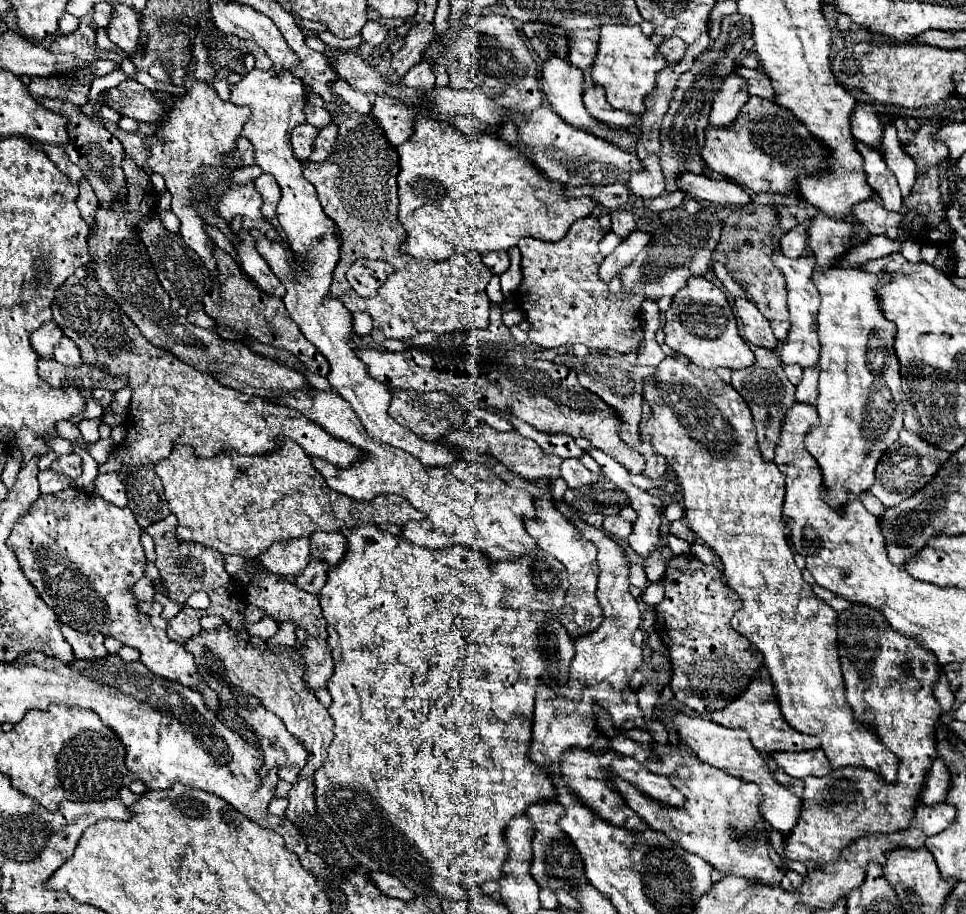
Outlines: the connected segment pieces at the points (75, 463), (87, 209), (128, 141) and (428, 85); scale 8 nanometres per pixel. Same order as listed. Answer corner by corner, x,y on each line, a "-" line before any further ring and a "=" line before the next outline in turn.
61,455
51,463
51,469
57,473
63,473
71,479
77,479
81,475
81,457
79,455
=
83,179
81,187
79,187
79,197
77,197
77,207
81,211
81,217
87,221
89,225
89,233
95,231
95,211
99,209
99,201
95,199
95,193
91,189
91,185
=
105,123
105,127
121,141
121,145
125,147
125,153
137,163
137,166
145,167
150,151
144,145
143,139
149,139
149,135
145,135
145,133
127,133
127,131
119,129
115,123
=
419,61
405,77
401,77
401,81
399,81
401,85
405,85
405,87
411,87
411,89
419,89
419,91
431,91
433,89
433,85
435,85
435,75
433,75
433,71
431,71
431,65
429,65
429,61

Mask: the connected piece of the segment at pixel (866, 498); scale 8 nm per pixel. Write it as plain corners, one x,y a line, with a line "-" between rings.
865,491
865,493
861,493
859,495
859,501
873,513
873,515
881,515
883,513
883,509
885,509
885,505
881,505
869,491

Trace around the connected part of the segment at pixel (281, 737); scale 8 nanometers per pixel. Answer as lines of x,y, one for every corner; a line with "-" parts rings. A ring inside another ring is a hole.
249,701
249,705
245,709
239,709
241,717
247,721
247,725
257,733
259,737
259,745
263,747
264,764
259,770
261,779
264,779
269,769
273,767
277,768
277,775
279,779
285,779
289,783
293,783
299,775
299,771
303,769
303,765
307,763
307,751
305,747
301,745
301,741
297,741
287,729
285,729
285,723
271,711
267,711
265,707
261,707
257,701

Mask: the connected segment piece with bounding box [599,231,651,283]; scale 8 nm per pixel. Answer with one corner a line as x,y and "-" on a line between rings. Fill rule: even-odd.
633,231
633,235
627,237
625,243
621,243
611,255
605,257
605,261
599,267
599,277
601,281
609,283
615,275
621,273
621,269
625,269
637,255
639,251
649,243
651,235
649,233
641,233
641,231

